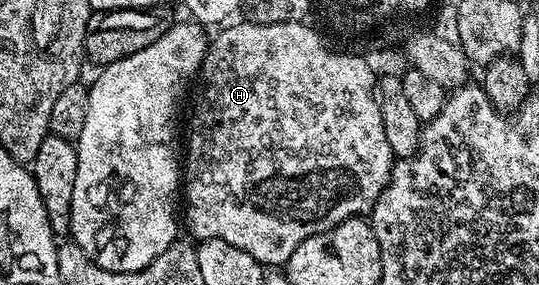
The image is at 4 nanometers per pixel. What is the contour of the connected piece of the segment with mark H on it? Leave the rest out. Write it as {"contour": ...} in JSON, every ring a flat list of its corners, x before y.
{"contour":[[240,20,236,26,231,25,224,25,218,31,220,34,210,39,207,55,203,58,203,91,200,92,199,103,191,114,191,135,187,138,185,165,181,170,181,194,182,197,187,197,185,226,186,229,187,226,191,229,192,239,220,238,225,244,231,244,241,252,249,252,249,256,262,262,264,267,279,268,286,264,289,256,293,256,293,252,309,236,324,234,350,218,370,215,381,192,387,187,393,155,389,142,385,140,385,126,381,124,377,74,371,71,370,64,363,59,365,57,355,52,330,50,331,46,321,37,320,31,315,28,310,30,306,21,257,24]]}

